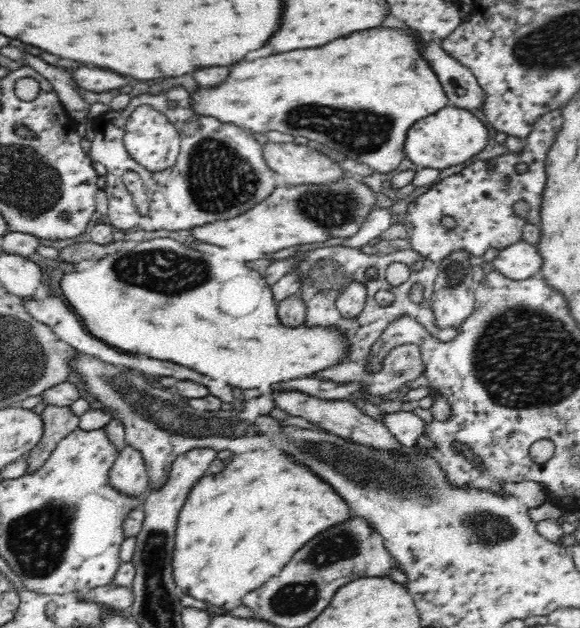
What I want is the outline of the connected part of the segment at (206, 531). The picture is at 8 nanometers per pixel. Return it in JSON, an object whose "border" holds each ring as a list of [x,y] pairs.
{"border":[[[272,446],[268,450],[235,454],[220,474],[202,476],[188,494],[178,520],[174,578],[182,588],[182,594],[196,600],[208,600],[218,606],[238,600],[265,584],[270,576],[278,576],[306,542],[352,518],[350,506],[332,484],[310,466],[296,462],[290,452]]]}

